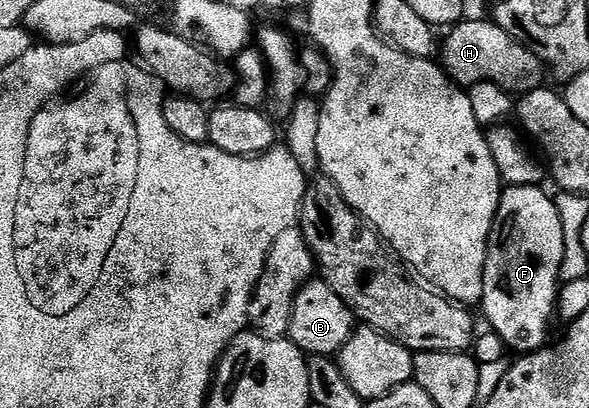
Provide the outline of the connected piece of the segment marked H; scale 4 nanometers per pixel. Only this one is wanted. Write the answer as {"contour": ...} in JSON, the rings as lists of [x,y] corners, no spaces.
{"contour":[[[466,18],[456,25],[443,40],[443,71],[454,84],[469,89],[473,84],[489,82],[510,94],[534,92],[542,87],[543,66],[518,40],[513,40],[492,19],[472,20]]]}

